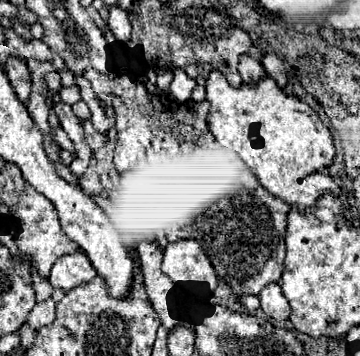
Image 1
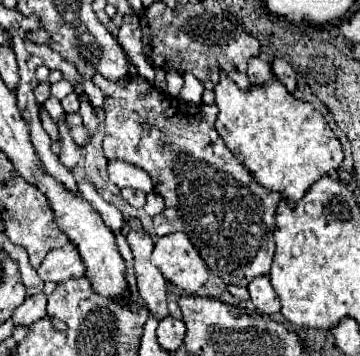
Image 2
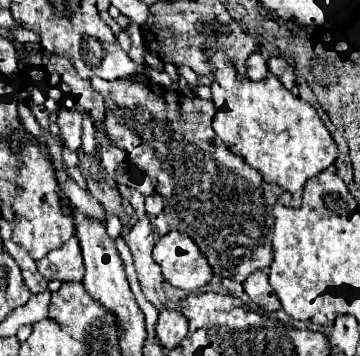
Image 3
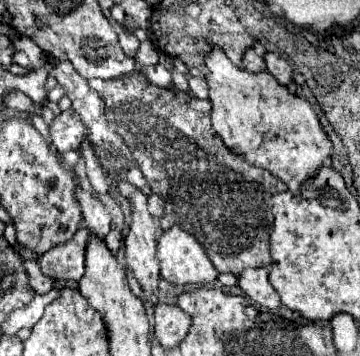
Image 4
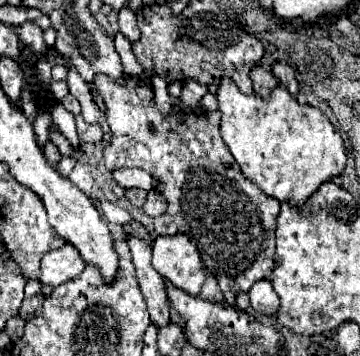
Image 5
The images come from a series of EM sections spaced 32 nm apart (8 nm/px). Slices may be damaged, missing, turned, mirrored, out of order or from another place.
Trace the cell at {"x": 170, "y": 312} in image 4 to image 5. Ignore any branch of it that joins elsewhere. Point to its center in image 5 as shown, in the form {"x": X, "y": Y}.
{"x": 171, "y": 337}

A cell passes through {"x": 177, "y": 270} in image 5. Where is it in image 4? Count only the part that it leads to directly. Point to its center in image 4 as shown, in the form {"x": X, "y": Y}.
{"x": 184, "y": 262}

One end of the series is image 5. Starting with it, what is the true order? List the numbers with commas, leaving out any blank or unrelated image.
5, 1, 2, 3, 4

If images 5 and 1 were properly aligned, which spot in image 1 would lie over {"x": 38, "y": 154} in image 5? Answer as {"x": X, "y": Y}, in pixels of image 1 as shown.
{"x": 48, "y": 160}

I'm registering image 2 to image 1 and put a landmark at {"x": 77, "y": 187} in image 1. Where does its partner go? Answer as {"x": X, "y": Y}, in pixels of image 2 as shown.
{"x": 67, "y": 181}

